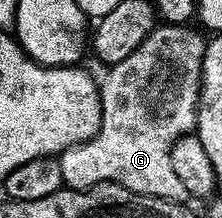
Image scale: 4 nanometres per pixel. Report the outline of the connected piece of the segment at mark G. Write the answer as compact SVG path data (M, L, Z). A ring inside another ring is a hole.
M160 24L155 30L126 56L118 64L108 66L104 82L99 83L100 88L100 127L98 132L90 140L82 144L74 144L66 148L58 156L60 167L62 168L62 180L64 186L70 190L85 190L99 182L117 182L122 188L130 192L138 192L146 196L154 196L162 200L171 202L184 202L189 197L186 184L178 180L177 174L174 173L174 164L170 164L170 152L172 143L184 134L184 122L188 122L188 86L184 86L185 80L189 78L200 78L200 69L204 59L204 48L206 45L205 35L195 34L188 24ZM160 62L173 62L176 65L176 77L172 82L172 87L165 92L160 99L156 98L152 104L154 107L160 107L160 110L152 111L152 106L148 103L148 89L152 86L152 81L156 78L156 73L160 70Z

